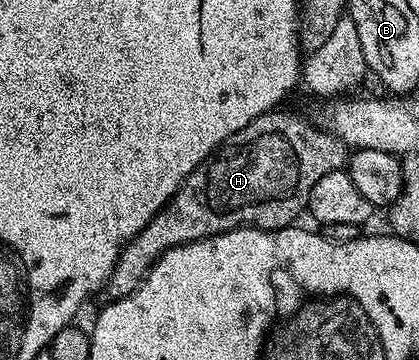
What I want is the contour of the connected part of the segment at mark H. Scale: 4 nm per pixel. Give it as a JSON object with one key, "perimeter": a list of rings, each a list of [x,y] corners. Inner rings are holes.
{"perimeter":[[[276,110],[273,112],[266,112],[263,116],[258,116],[253,122],[249,122],[249,126],[245,126],[241,130],[237,130],[237,134],[232,136],[231,139],[223,141],[218,148],[215,149],[211,155],[207,156],[196,166],[193,174],[189,174],[189,178],[183,180],[183,184],[172,196],[171,200],[161,211],[151,219],[146,226],[144,226],[130,242],[127,247],[122,249],[119,254],[119,261],[115,263],[114,270],[111,271],[111,278],[107,281],[105,288],[106,291],[111,291],[112,297],[118,298],[120,296],[128,296],[130,292],[136,292],[139,288],[139,283],[147,277],[147,271],[157,263],[158,260],[169,251],[170,248],[176,248],[182,244],[192,244],[198,240],[204,240],[210,236],[216,236],[222,232],[231,232],[234,228],[261,228],[264,230],[274,230],[277,228],[289,228],[296,223],[295,220],[299,215],[304,215],[307,199],[309,198],[309,190],[313,190],[313,186],[317,182],[317,178],[321,178],[330,172],[338,172],[347,163],[349,149],[347,145],[342,144],[339,139],[334,136],[332,132],[327,131],[326,128],[320,126],[318,123],[312,122],[310,124],[307,120],[302,120],[299,116],[290,116],[289,113],[283,112],[284,110]]]}

